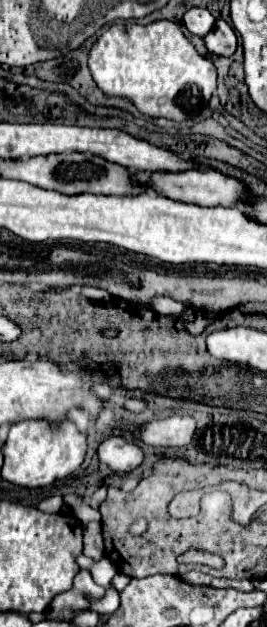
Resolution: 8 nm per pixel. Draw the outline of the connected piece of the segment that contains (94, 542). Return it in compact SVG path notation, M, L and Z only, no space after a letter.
M90 522L84 528L84 554L100 560L104 558L104 544L102 544L102 526L98 522Z

